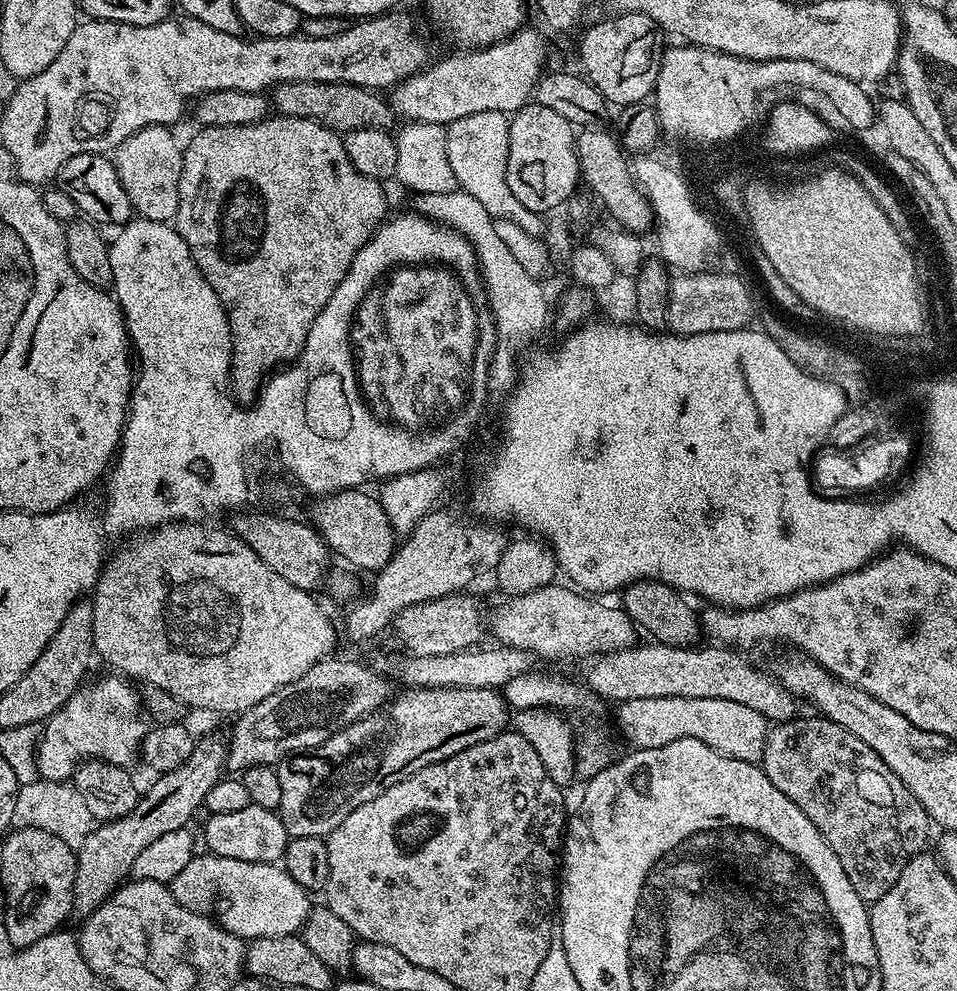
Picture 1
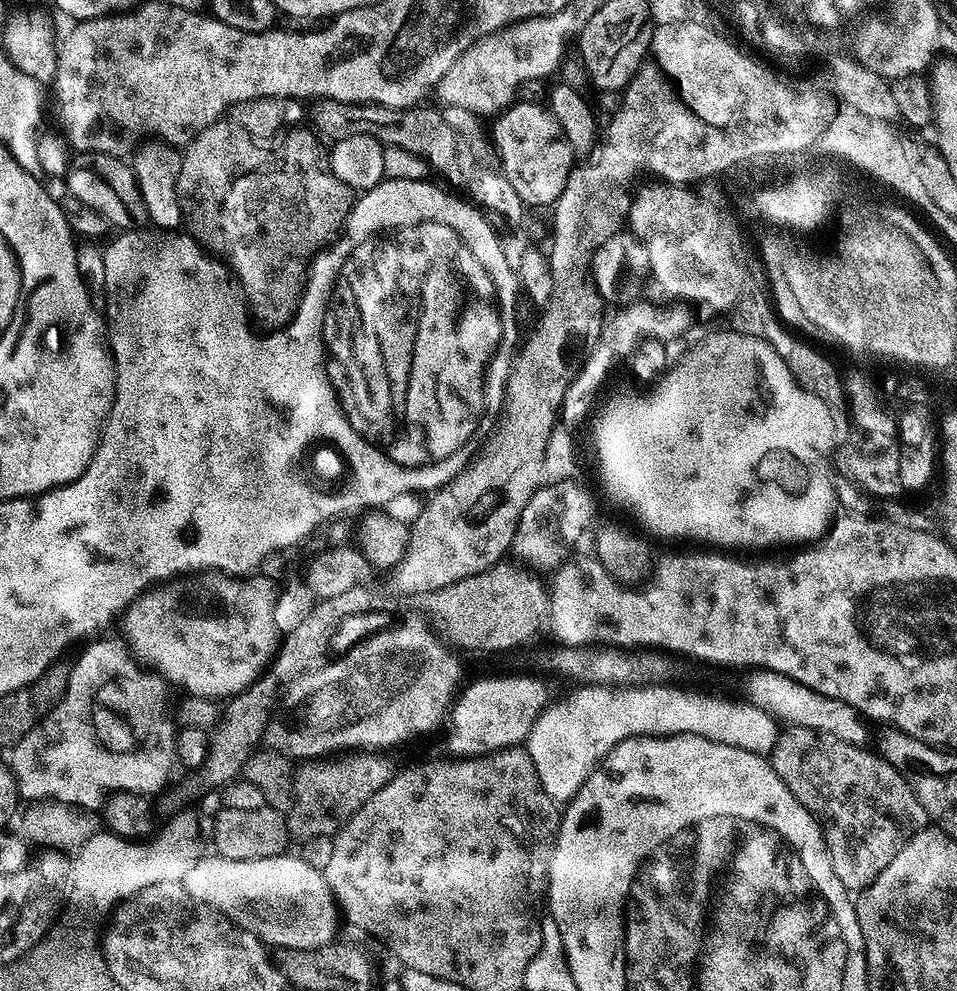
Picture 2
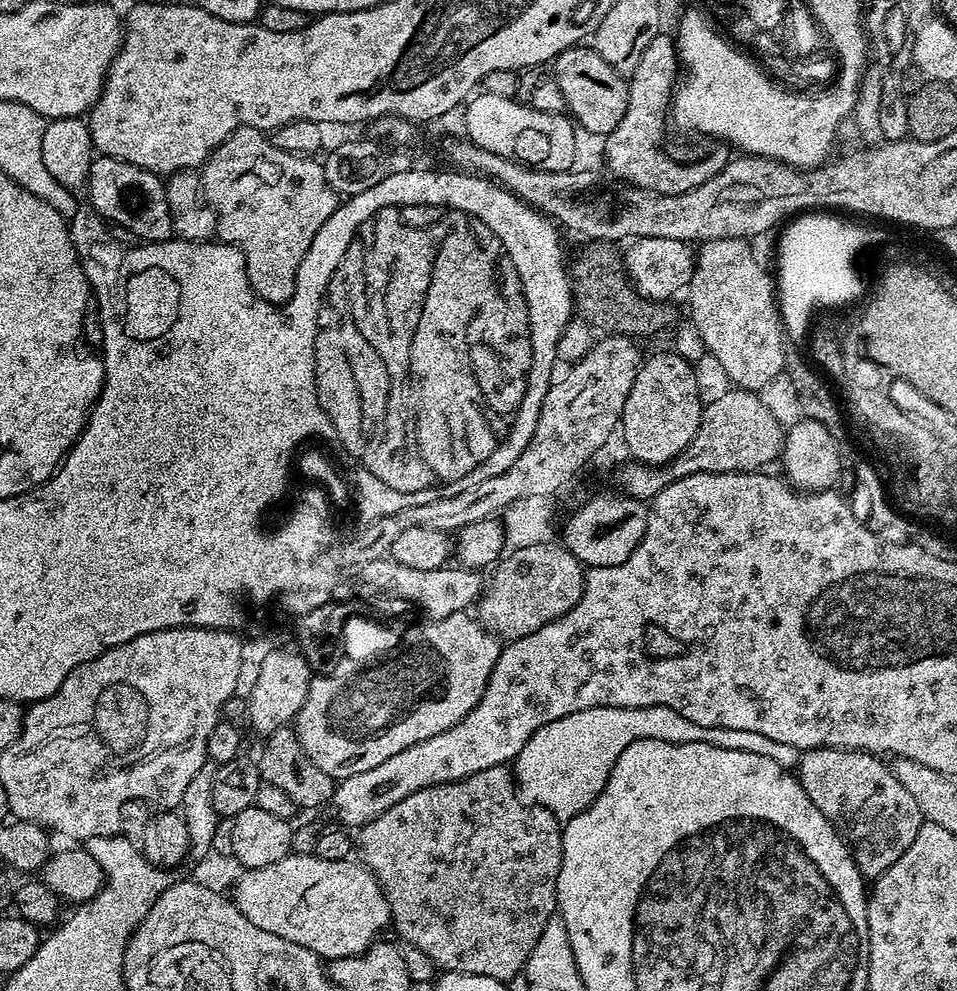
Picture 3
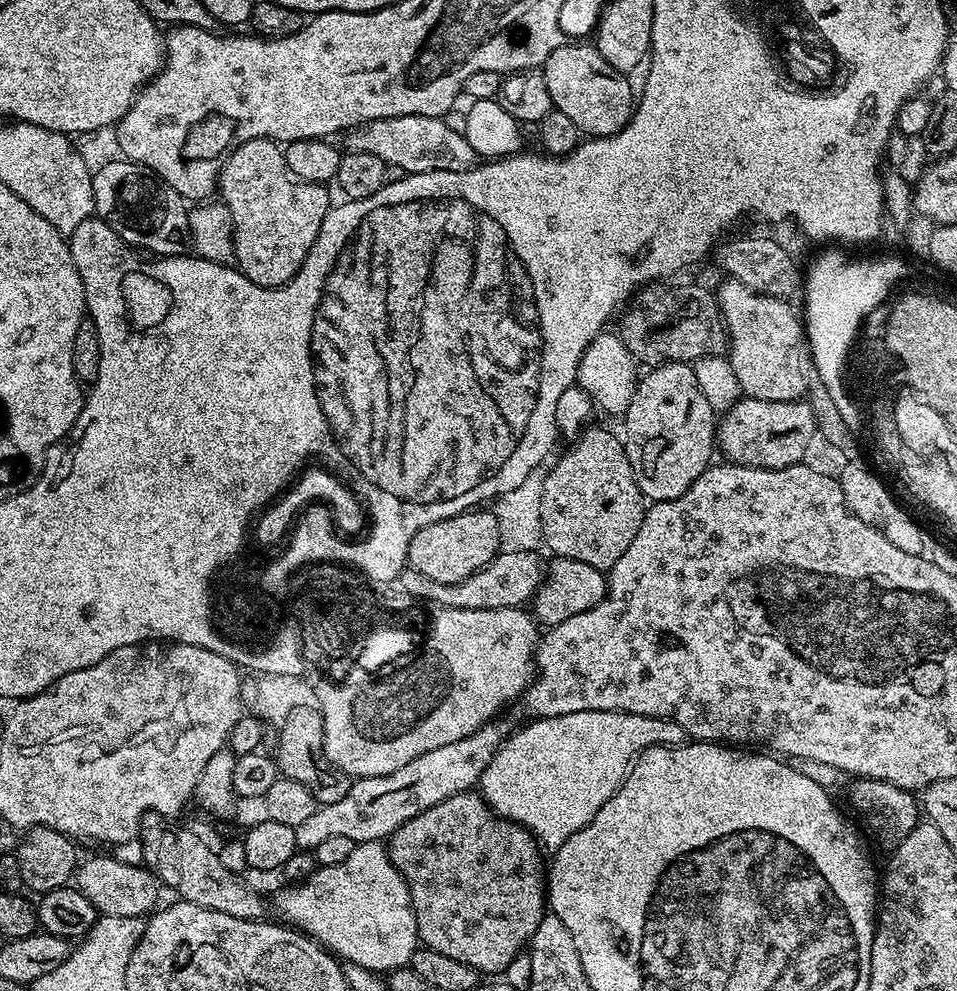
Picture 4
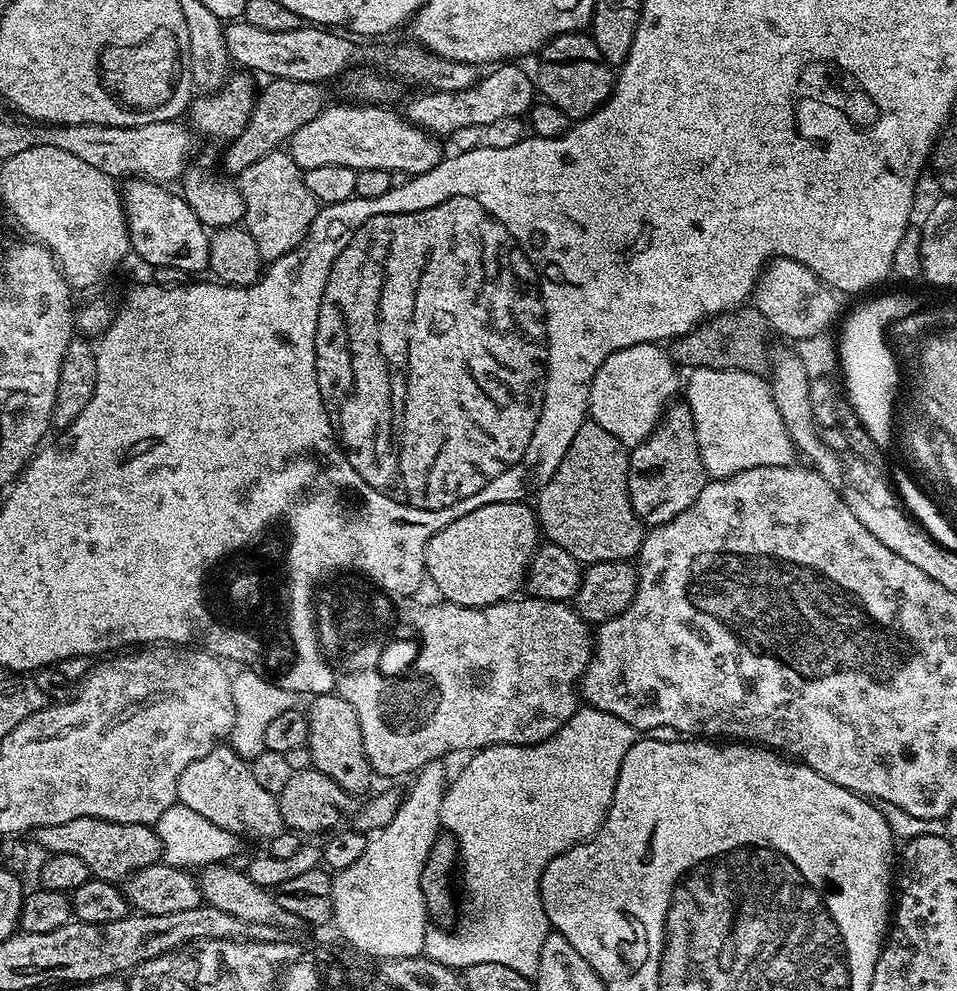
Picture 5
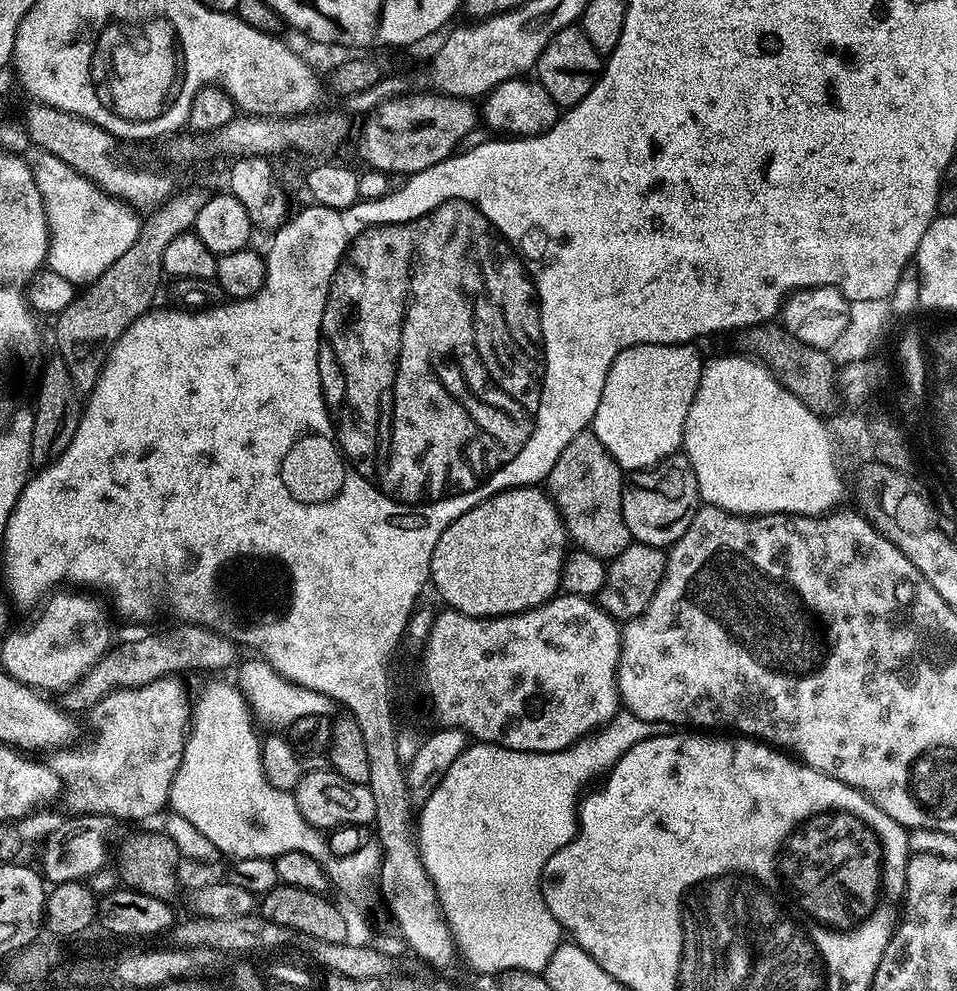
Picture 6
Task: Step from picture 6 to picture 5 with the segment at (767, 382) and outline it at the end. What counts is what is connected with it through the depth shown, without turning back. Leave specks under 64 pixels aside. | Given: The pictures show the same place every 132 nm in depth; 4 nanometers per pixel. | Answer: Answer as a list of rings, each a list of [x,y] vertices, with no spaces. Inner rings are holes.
[[[693,368],[687,376],[686,403],[694,418],[698,450],[709,477],[723,478],[758,466],[786,466],[791,463],[788,439],[785,439],[780,417],[773,408],[771,387],[763,375]]]

